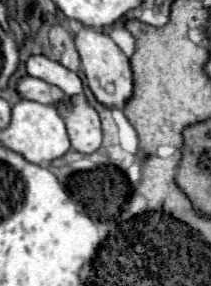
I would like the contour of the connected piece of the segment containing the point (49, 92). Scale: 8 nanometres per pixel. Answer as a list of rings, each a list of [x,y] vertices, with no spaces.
[[[22,77],[22,79],[18,79],[16,93],[22,99],[38,101],[38,103],[44,103],[44,105],[50,105],[50,103],[54,105],[56,101],[66,99],[66,93],[60,87],[48,85],[42,79],[34,79],[34,77]]]

